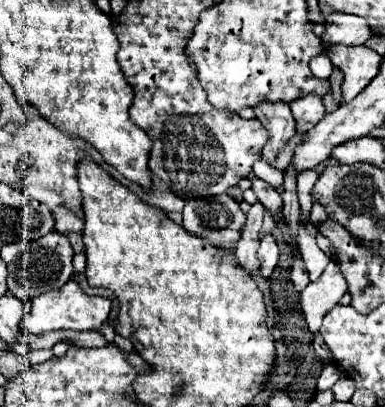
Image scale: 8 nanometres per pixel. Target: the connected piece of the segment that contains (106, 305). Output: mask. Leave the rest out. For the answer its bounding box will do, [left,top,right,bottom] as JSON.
[24,279,112,335]

